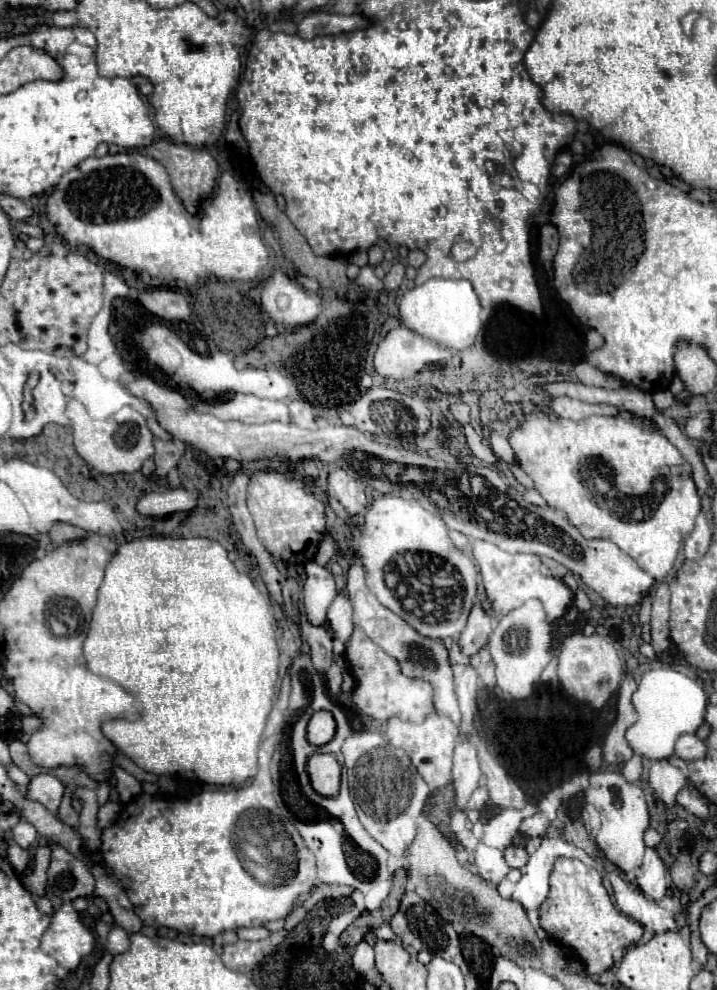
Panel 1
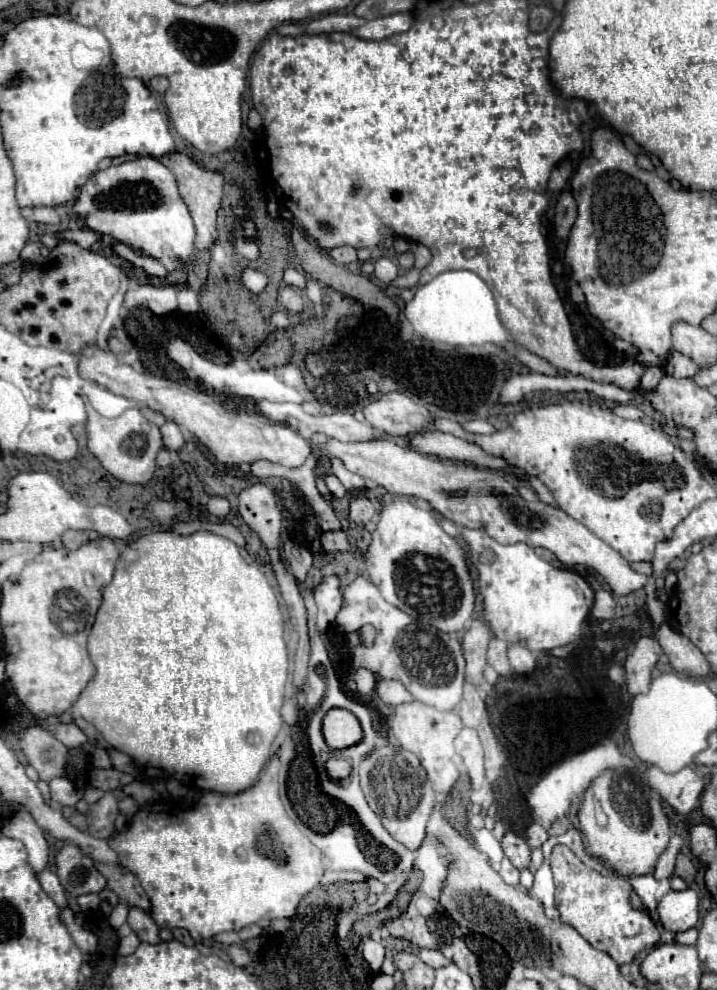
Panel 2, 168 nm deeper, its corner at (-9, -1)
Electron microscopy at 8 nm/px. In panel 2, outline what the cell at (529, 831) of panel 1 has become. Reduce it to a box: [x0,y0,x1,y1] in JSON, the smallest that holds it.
[526,825,548,847]

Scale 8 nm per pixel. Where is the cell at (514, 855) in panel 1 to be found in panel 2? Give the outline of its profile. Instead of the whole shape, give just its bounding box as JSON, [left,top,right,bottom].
[502,831,530,869]

